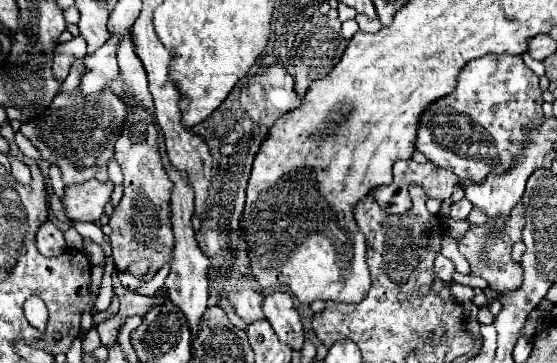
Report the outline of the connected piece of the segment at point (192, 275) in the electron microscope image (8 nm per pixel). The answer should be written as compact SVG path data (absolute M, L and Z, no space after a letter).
M162 145L162 159L164 159L164 167L166 173L170 173L172 181L174 181L174 195L172 195L172 225L174 225L174 237L176 237L176 247L174 247L174 263L170 265L170 275L166 277L166 287L170 293L172 303L176 303L188 323L190 323L190 331L194 335L194 331L198 331L198 319L202 319L202 311L208 305L208 281L206 281L206 271L210 267L210 259L200 251L196 237L194 237L194 229L192 229L192 213L194 213L194 193L190 191L190 183L186 183L186 179L182 179L182 175L178 175L172 167L170 161L164 155L164 145Z

